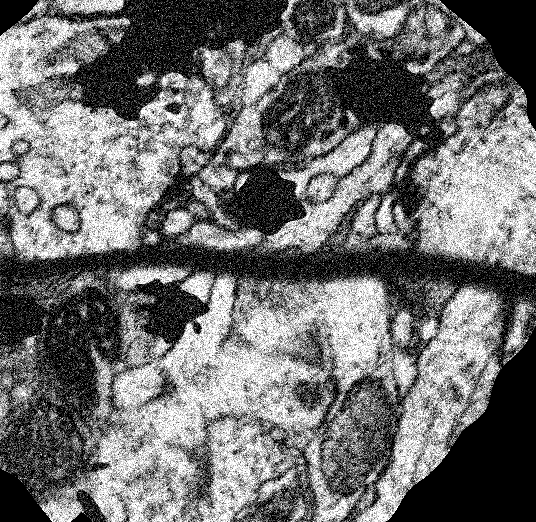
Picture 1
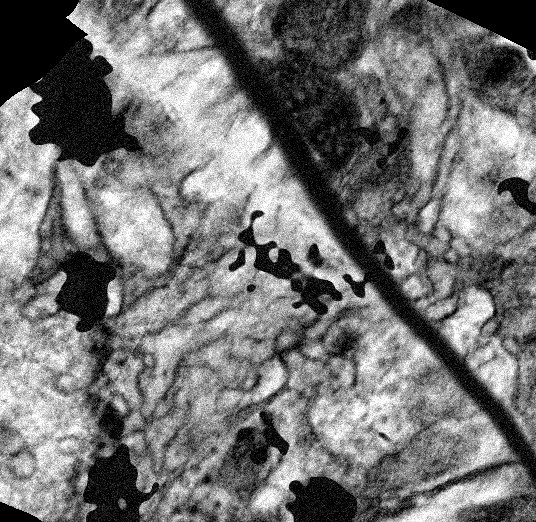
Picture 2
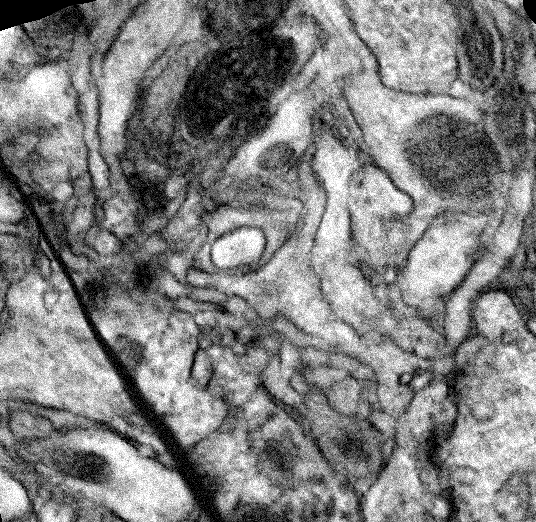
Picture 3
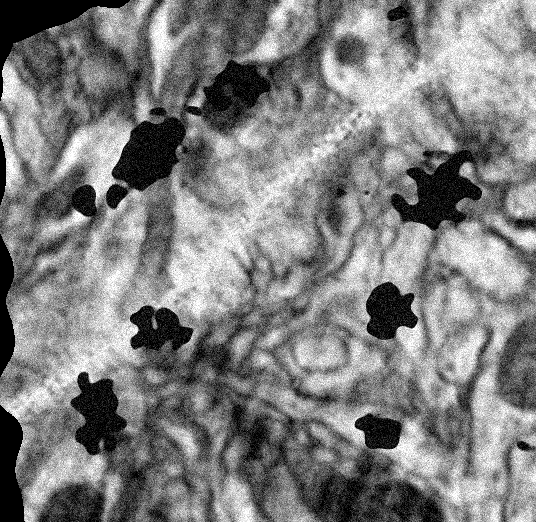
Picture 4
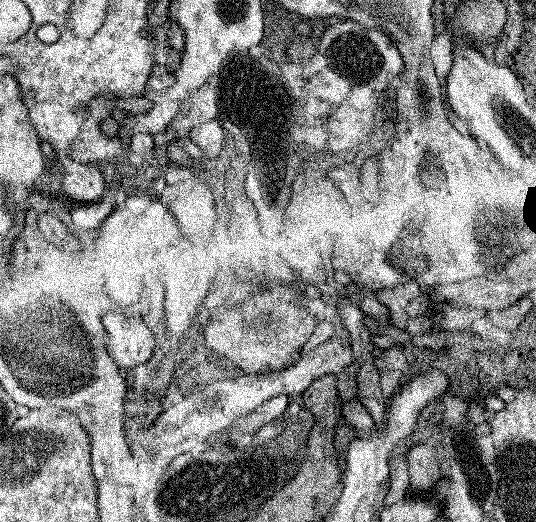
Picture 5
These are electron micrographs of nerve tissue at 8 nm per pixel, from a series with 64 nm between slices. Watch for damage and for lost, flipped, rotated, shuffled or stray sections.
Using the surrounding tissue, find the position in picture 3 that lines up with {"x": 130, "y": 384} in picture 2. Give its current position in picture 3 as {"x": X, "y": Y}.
{"x": 417, "y": 404}

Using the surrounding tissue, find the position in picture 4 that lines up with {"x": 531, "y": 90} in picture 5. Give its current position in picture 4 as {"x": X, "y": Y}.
{"x": 56, "y": 150}

